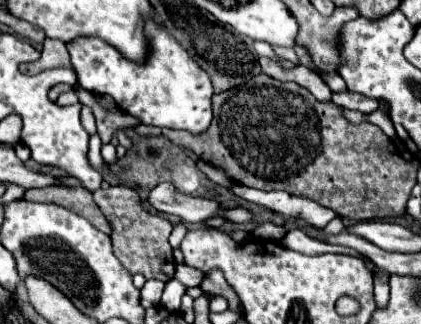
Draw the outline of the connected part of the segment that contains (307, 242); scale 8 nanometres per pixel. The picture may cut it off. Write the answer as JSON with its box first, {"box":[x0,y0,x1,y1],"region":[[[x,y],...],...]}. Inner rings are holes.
{"box":[281,229,353,255],"region":[[[291,229],[287,233],[287,237],[281,241],[281,245],[285,245],[287,249],[293,249],[297,253],[303,253],[303,255],[321,255],[321,253],[345,253],[345,255],[353,255],[351,249],[343,249],[339,245],[317,241],[317,239],[309,237],[301,229]]]}

